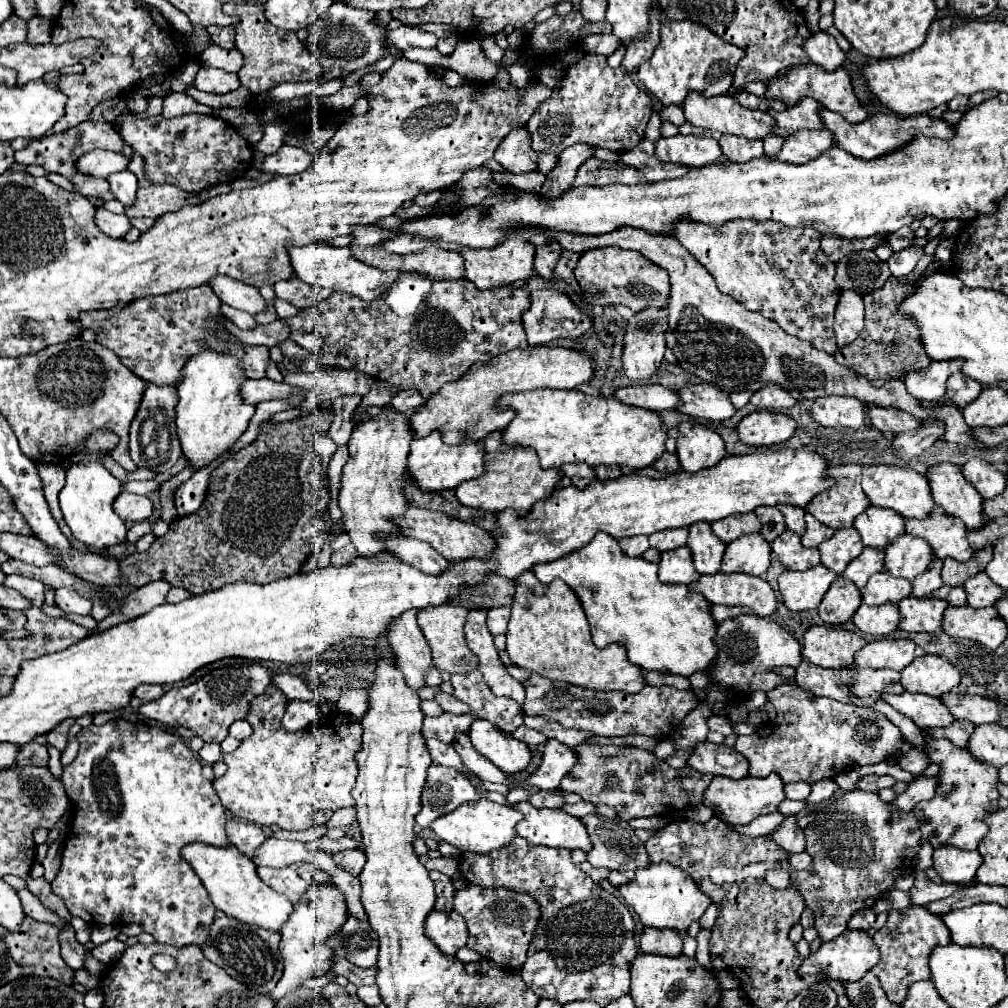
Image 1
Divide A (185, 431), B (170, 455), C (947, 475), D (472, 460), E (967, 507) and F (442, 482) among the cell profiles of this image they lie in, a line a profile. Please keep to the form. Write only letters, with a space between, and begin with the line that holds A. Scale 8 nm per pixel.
A
B
C E
D F

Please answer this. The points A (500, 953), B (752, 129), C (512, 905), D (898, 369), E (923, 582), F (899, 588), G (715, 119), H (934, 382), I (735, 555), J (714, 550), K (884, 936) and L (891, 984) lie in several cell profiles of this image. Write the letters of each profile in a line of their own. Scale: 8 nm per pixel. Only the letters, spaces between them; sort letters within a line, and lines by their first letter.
A C
B G
D
E
F
H
I
J
K L

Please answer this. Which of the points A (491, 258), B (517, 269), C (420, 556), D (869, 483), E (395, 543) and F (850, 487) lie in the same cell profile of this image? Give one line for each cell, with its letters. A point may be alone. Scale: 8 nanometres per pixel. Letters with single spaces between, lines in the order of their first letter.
A B
C E
D
F

